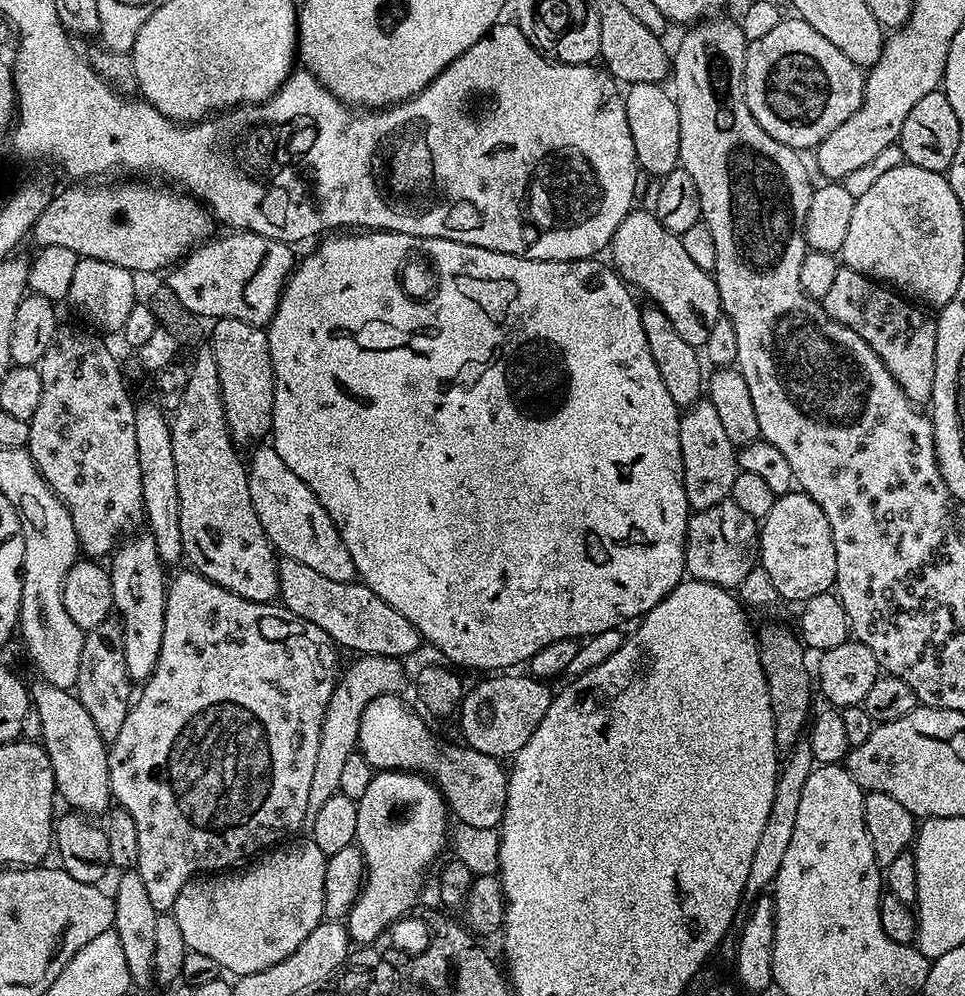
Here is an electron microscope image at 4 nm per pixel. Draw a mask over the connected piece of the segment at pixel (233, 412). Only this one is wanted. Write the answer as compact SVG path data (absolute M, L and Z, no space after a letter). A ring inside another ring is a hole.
M238 318L217 319L213 324L216 325L210 328L210 350L214 354L214 362L218 362L218 382L228 432L237 445L255 445L260 442L255 440L263 436L265 439L272 430L276 375L270 362L267 331Z

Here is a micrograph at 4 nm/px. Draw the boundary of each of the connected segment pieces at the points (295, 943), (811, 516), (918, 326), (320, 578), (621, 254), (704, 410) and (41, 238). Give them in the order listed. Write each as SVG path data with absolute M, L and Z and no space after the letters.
M304 838L297 844L288 843L292 842L281 843L235 870L201 874L182 886L170 915L182 929L182 938L189 952L207 954L209 958L214 958L214 962L218 962L225 973L232 972L233 977L238 977L258 974L258 970L266 970L266 966L282 962L282 958L290 958L290 954L302 946L310 930L314 930L314 926L325 919L324 883L328 857L318 850L311 838Z
M799 490L776 497L774 506L770 506L770 514L763 516L760 524L758 564L770 576L779 599L784 602L803 602L835 585L834 538L830 534L830 522L826 522L826 514L814 498Z
M837 267L830 291L822 297L826 314L842 326L854 330L882 358L886 370L902 386L913 404L924 406L934 390L934 354L936 353L936 321L923 307L901 293L863 276L852 268Z
M287 558L277 563L276 569L280 583L279 603L298 614L298 618L306 618L306 622L314 622L314 626L326 630L341 649L349 648L352 654L365 656L401 658L422 647L418 630L414 630L394 606L382 602L382 598L363 582L333 582L322 574L314 574L310 566L302 566L302 562Z
M633 210L622 218L612 236L611 252L610 264L620 279L637 293L645 292L652 299L649 301L670 318L674 330L678 330L684 341L697 350L703 349L710 329L722 314L720 295L715 275L702 270L702 266L687 256L679 235L666 230L666 226L658 222L655 211Z
M706 398L700 399L680 417L680 445L688 507L692 512L710 510L718 502L729 499L738 471L737 445L726 438L726 430L718 418L718 410Z
M136 178L125 180L128 180L125 184L76 182L71 185L73 188L56 192L31 228L31 239L36 239L40 248L62 246L66 250L74 250L77 257L86 260L105 260L116 270L125 268L128 272L163 273L179 264L192 249L199 248L213 235L214 217L195 196L160 182L139 184Z

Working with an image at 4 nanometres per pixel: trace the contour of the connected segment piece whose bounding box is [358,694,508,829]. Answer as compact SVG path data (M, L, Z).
M399 694L374 698L370 706L362 710L358 738L358 750L374 770L414 772L417 776L426 776L435 784L449 813L459 823L499 829L506 810L508 773L497 757L459 743L443 744Z

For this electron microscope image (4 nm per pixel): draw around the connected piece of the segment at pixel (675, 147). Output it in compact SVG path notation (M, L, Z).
M634 84L623 93L626 122L634 138L636 163L652 178L667 176L680 163L680 127L676 101L662 89L660 84Z

